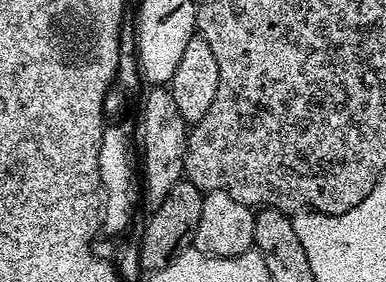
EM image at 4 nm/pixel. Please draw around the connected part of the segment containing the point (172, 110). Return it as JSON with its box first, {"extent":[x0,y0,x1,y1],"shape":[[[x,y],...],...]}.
{"extent":[136,87,189,207],"shape":[[[152,87],[144,97],[140,118],[136,121],[136,137],[140,140],[140,161],[144,164],[144,201],[154,207],[166,199],[170,187],[184,177],[184,156],[188,142],[189,122],[182,119],[171,88]]]}

